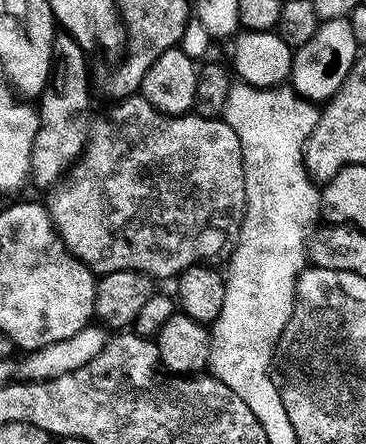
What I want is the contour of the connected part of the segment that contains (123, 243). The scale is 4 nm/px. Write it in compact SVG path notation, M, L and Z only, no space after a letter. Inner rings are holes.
M136 95L134 97L127 98L126 101L121 101L110 106L112 109L108 113L103 113L94 118L91 122L91 134L87 140L87 146L83 152L83 156L79 158L79 162L71 168L70 174L63 178L59 182L58 186L46 194L47 201L45 200L45 208L51 215L51 222L55 224L56 229L59 230L59 234L63 236L63 241L67 246L71 248L71 252L75 256L90 265L92 269L98 271L100 274L106 275L108 273L115 272L141 272L147 273L154 279L161 279L161 277L172 277L172 279L178 278L187 269L193 268L195 265L201 265L204 263L215 263L218 257L223 257L232 252L238 246L239 236L243 230L243 216L247 213L247 192L245 191L245 167L243 166L243 152L241 151L241 139L237 139L237 131L233 131L233 127L228 125L226 120L212 119L209 117L201 117L198 115L188 115L185 117L170 117L165 115L161 111L157 111L157 107L153 107L153 103L146 101L142 95Z

